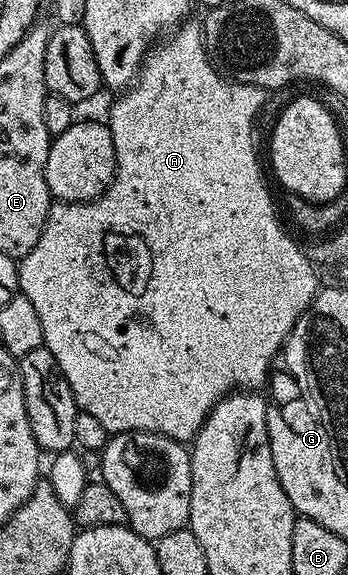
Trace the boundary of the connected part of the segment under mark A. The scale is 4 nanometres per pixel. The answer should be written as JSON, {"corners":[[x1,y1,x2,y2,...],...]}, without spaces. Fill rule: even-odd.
{"corners":[[184,22,170,36,172,39,168,43,160,42,148,50,137,78,112,105,111,116,106,116,105,122,111,128,115,146,114,181,102,195,87,203,52,202,33,249,18,260,20,292,29,297,33,309,37,309,43,346,53,353,59,373,73,393,76,408,89,413,89,417,97,417,108,433,152,431,184,445,194,440,209,412,224,397,240,389,259,389,267,379,271,358,282,352,289,333,307,311,308,302,317,294,317,280,313,269,308,266,308,252,299,251,298,245,279,224,271,191,263,180,263,171,255,156,255,135,251,130,263,107,264,88,224,78,203,48,200,24,191,22]]}

